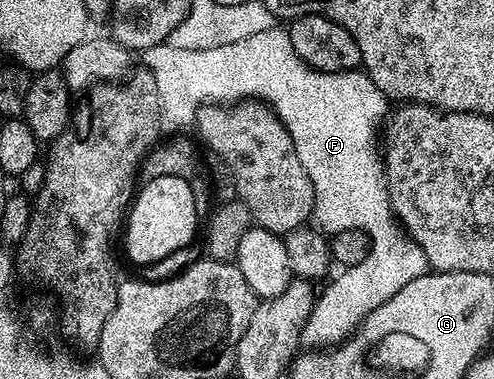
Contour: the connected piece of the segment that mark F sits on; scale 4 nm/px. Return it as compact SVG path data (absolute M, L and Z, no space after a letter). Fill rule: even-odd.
M280 28L258 32L256 36L247 36L247 40L235 40L235 44L222 44L220 48L171 48L168 41L164 41L147 48L143 58L144 69L155 80L155 88L161 97L161 113L168 121L170 118L173 122L192 123L198 110L206 104L260 100L272 106L287 128L299 160L313 185L313 218L316 225L329 236L344 230L362 230L368 234L373 247L367 260L363 260L363 264L342 269L341 275L322 294L320 291L301 333L301 346L306 351L321 352L340 346L356 332L368 314L375 312L379 304L387 304L387 300L391 300L391 296L395 296L395 292L406 285L405 246L409 246L413 239L393 213L393 203L389 200L389 179L385 177L385 164L379 153L379 131L387 118L385 94L360 69L319 72L311 68L297 55L295 48L291 48L288 33Z

